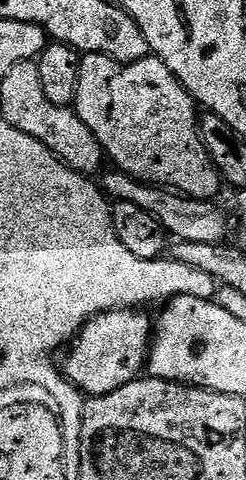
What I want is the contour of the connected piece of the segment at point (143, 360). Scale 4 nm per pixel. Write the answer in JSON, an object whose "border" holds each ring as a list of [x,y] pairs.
{"border":[[[119,308],[111,313],[102,313],[86,322],[82,332],[73,338],[70,354],[66,357],[66,369],[64,365],[64,376],[83,394],[90,397],[108,395],[129,381],[138,380],[147,368],[151,344],[152,321],[142,311]]]}

